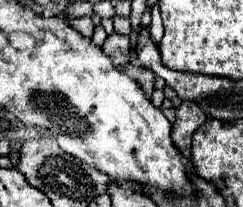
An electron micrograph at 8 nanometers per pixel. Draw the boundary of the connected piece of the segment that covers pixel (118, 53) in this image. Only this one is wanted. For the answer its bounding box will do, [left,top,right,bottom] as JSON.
[102,33,130,67]

